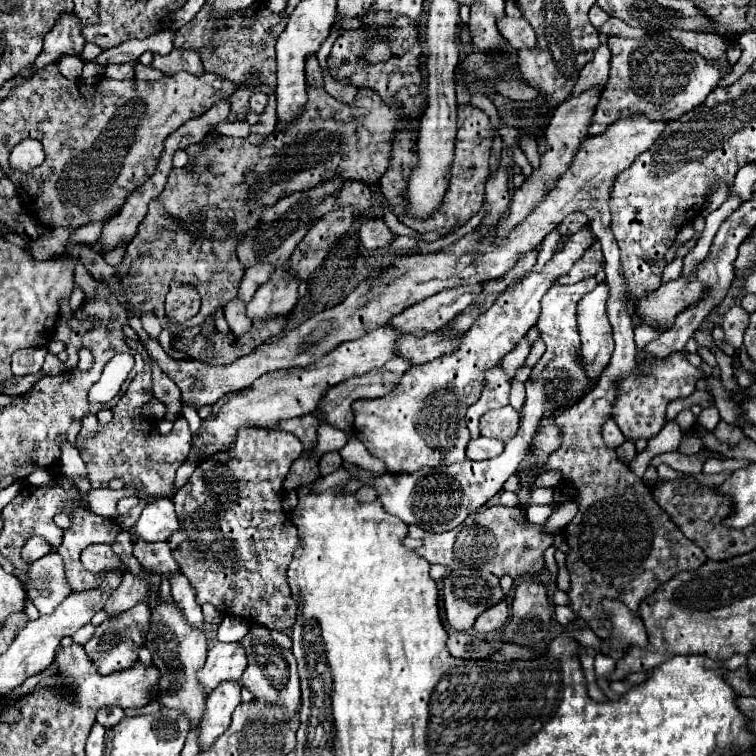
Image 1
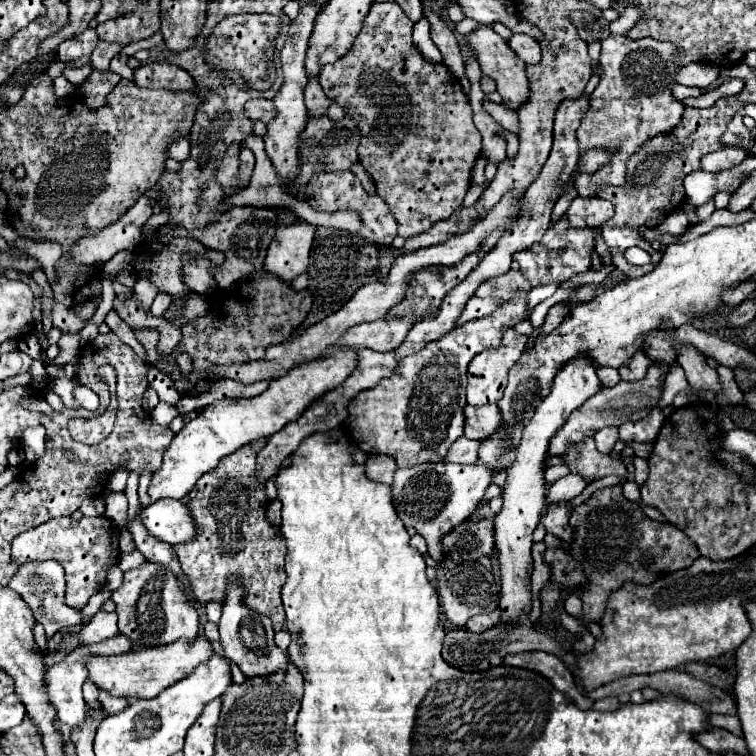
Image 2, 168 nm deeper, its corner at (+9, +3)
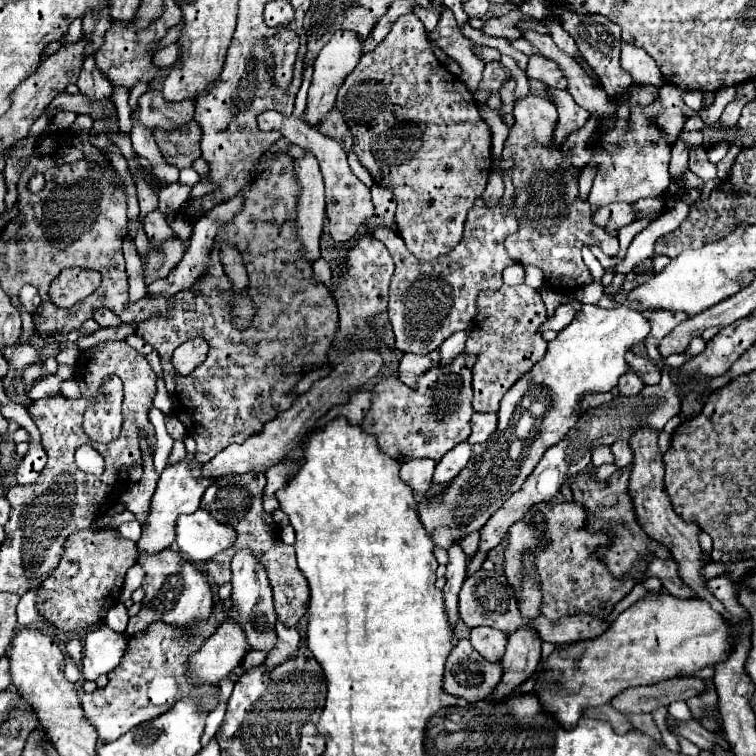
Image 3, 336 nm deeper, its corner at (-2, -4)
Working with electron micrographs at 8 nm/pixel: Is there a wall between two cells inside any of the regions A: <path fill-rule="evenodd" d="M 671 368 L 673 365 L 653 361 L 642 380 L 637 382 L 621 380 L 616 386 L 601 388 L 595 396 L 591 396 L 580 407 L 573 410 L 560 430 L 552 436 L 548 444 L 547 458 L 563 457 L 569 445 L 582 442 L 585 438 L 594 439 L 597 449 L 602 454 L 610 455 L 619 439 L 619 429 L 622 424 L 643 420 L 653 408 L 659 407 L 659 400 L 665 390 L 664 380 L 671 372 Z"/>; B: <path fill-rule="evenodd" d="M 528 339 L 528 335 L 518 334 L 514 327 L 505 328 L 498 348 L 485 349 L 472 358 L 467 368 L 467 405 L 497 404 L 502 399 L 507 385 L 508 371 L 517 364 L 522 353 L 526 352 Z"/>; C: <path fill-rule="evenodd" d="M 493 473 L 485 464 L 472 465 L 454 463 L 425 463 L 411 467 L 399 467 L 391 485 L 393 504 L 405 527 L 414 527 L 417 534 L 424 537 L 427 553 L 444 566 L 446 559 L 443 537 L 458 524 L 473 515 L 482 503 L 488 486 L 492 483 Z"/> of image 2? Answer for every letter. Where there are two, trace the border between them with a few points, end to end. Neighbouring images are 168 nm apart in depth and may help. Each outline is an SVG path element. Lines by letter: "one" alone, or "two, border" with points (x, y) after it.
A: two, border (618, 429), (613, 425), (602, 427), (592, 438)
B: one
C: one

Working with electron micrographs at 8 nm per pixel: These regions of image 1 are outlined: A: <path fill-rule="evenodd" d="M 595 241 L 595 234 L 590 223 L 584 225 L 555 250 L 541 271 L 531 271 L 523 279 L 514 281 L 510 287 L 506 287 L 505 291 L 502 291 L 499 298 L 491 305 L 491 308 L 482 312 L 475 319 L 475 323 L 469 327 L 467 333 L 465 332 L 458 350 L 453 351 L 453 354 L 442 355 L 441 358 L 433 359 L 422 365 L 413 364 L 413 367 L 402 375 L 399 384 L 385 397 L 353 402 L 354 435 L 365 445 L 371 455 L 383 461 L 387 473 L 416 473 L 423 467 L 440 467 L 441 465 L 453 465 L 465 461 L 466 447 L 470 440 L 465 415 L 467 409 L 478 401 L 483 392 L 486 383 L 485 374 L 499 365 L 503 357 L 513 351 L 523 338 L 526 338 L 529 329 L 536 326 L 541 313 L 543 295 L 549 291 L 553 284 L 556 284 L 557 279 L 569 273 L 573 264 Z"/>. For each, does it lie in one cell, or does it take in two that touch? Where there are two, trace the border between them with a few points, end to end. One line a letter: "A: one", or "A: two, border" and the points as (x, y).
A: one

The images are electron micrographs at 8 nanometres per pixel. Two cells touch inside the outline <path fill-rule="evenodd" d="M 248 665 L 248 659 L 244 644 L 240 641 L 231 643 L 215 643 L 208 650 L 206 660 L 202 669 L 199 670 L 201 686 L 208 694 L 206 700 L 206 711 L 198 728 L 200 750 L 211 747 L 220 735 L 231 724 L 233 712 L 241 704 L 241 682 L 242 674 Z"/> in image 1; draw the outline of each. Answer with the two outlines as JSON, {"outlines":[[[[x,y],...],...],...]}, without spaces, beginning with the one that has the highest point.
{"outlines":[[[[240,641],[215,643],[208,650],[204,666],[198,672],[201,686],[208,694],[222,681],[240,680],[247,665],[246,649]]],[[[225,680],[208,692],[206,711],[198,728],[200,750],[211,747],[231,724],[233,712],[241,704],[240,680]]]]}

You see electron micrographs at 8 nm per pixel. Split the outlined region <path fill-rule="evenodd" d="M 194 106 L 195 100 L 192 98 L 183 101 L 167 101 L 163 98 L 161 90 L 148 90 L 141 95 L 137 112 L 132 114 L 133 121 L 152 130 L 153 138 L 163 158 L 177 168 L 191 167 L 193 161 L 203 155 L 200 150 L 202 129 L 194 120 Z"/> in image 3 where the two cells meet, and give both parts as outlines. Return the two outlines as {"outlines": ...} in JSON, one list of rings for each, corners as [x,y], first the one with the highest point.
{"outlines":[[[[148,90],[141,95],[133,121],[141,123],[146,129],[163,128],[170,130],[194,120],[195,100],[167,101],[160,90]]],[[[195,120],[170,130],[164,130],[163,128],[152,129],[152,135],[165,161],[177,168],[191,167],[192,163],[194,163],[193,161],[203,155],[200,150],[202,129]]]]}

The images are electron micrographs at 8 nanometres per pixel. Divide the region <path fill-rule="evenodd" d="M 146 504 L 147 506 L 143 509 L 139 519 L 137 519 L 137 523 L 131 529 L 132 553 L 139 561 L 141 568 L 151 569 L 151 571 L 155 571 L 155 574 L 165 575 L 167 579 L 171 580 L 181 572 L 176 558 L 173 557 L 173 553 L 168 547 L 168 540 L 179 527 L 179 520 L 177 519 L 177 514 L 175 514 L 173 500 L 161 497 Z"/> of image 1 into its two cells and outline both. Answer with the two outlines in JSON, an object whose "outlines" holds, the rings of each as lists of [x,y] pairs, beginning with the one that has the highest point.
{"outlines":[[[[161,497],[146,504],[137,523],[133,525],[131,534],[150,542],[168,542],[179,527],[173,500]]],[[[132,534],[132,553],[141,568],[151,569],[155,574],[165,575],[169,580],[181,572],[168,542],[150,542]]]]}

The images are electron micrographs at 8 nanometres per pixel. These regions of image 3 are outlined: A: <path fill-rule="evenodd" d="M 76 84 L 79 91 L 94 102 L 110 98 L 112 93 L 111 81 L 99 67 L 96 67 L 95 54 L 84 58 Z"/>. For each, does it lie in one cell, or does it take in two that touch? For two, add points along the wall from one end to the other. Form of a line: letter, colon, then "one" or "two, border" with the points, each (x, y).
A: one

